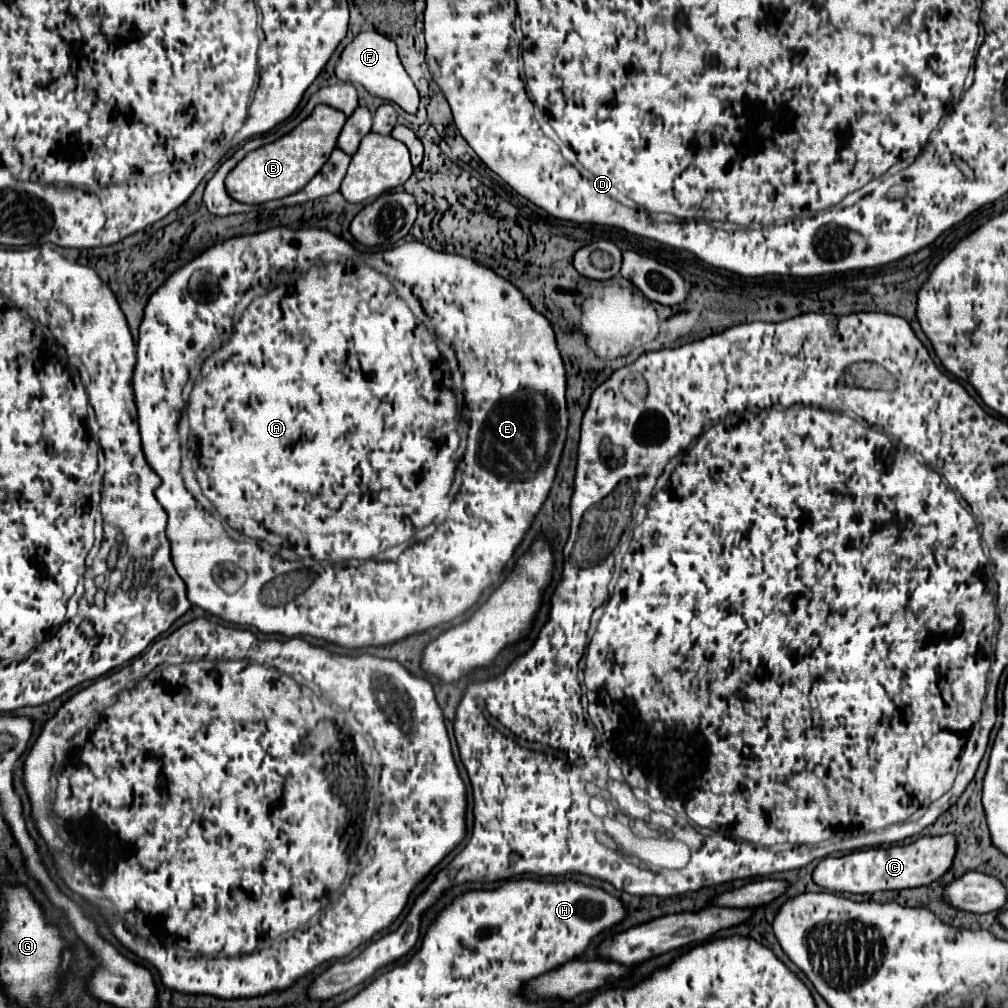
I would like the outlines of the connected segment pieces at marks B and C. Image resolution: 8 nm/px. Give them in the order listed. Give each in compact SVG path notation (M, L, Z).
M320 104L314 112L302 120L292 132L282 136L280 140L266 144L258 150L252 150L244 156L244 160L228 174L226 190L228 194L244 204L264 204L270 200L278 200L302 190L326 164L330 152L336 148L338 134L344 128L346 114Z
M952 834L922 836L910 844L864 848L864 850L854 850L840 858L828 856L820 860L820 864L816 866L812 880L820 888L838 894L872 894L878 890L916 888L940 878L952 866L954 854L956 854L956 838Z

